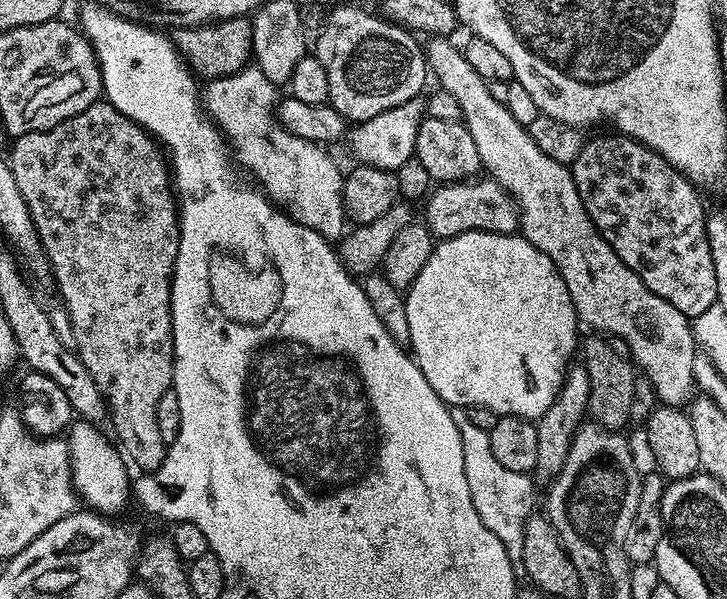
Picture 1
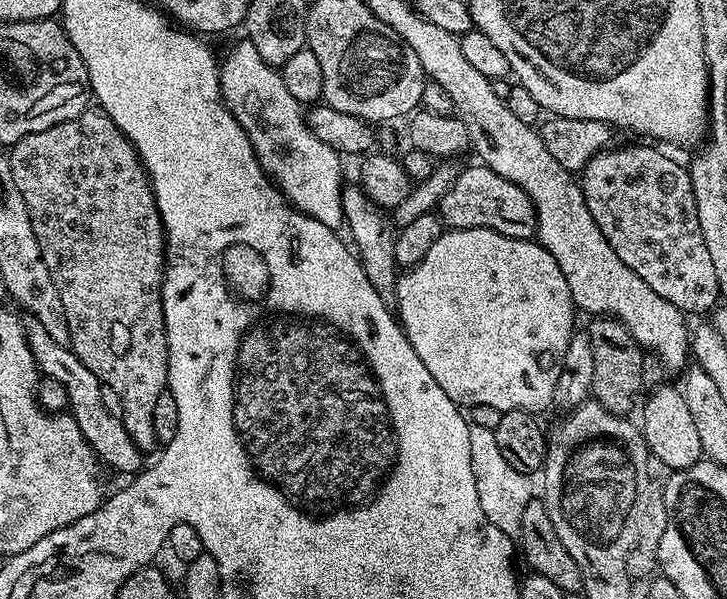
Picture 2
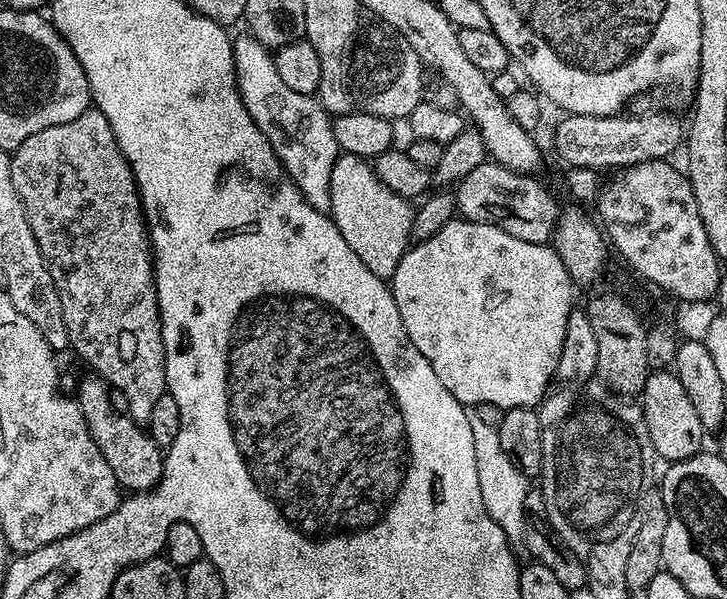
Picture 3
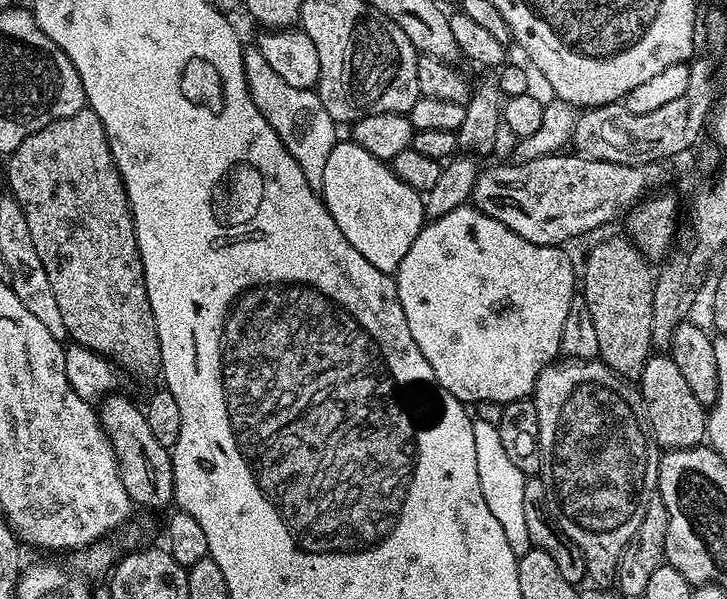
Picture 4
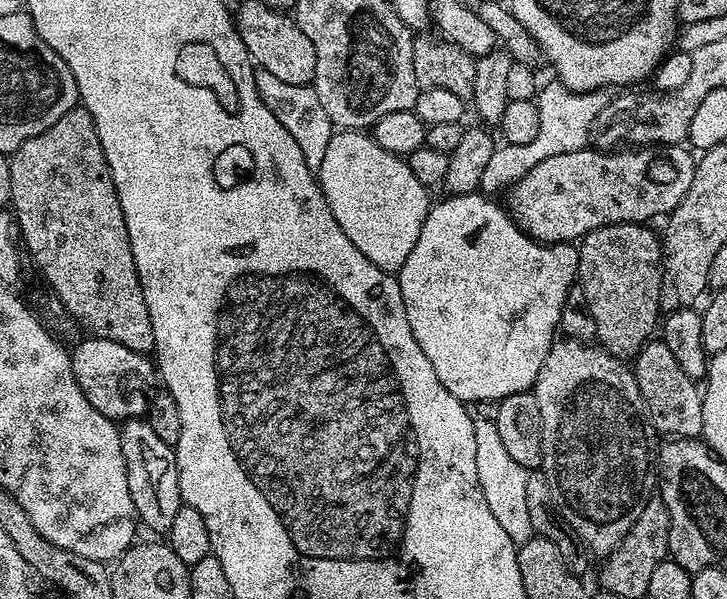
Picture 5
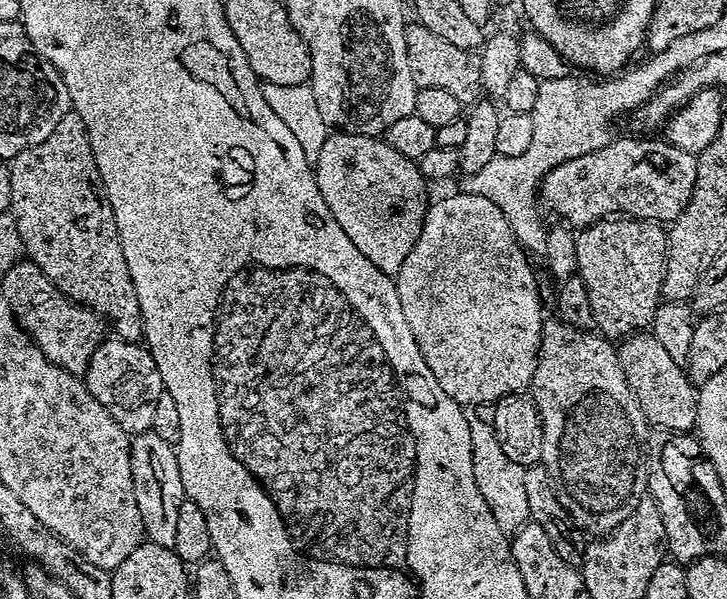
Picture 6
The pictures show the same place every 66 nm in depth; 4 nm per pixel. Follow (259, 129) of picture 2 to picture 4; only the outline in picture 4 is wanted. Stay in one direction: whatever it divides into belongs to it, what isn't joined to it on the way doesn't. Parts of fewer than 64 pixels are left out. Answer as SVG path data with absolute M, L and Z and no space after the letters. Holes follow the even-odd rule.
M259 46L245 47L244 69L248 89L254 98L254 106L262 110L266 122L274 126L274 134L282 138L286 150L290 150L298 166L302 166L302 174L306 174L308 185L319 190L322 186L322 174L326 171L326 158L330 158L330 150L334 150L334 146L338 143L337 121L332 120L326 106L322 106L319 91L289 86L269 66L266 58L262 58Z

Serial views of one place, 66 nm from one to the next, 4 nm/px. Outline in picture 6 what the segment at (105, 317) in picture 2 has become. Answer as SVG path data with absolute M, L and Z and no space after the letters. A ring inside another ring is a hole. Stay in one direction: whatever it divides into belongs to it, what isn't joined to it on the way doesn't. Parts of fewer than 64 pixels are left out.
M74 110L68 111L62 122L54 126L54 134L15 153L11 157L10 167L11 211L15 215L27 259L37 264L40 272L46 274L65 296L80 304L99 306L109 321L116 320L115 335L119 339L139 341L144 334L144 319L138 306L134 278L130 278L130 266L126 266L126 254L122 254L122 242L114 210L104 189L100 167L92 153L88 123Z

